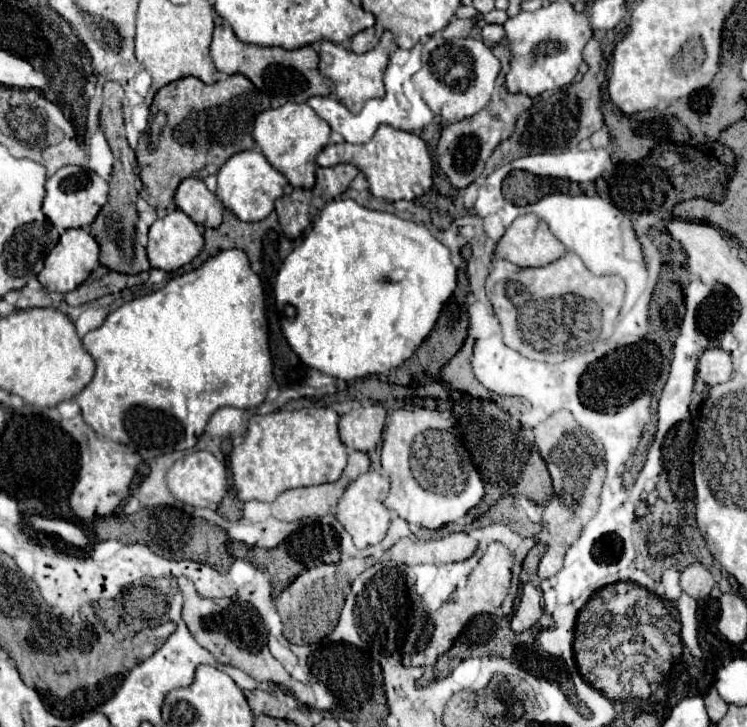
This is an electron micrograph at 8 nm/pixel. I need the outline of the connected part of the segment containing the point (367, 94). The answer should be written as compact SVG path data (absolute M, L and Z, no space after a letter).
M323 41L321 51L319 51L319 69L323 75L327 75L335 83L335 97L339 101L343 101L353 113L359 113L361 107L365 105L365 101L385 95L383 71L387 67L387 57L389 57L389 53L381 45L367 53L357 55L357 53L347 51L331 41Z

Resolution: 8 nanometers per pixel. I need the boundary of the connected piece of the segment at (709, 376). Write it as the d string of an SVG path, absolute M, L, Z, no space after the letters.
M707 349L697 363L697 377L707 385L719 385L731 377L731 355L723 349Z

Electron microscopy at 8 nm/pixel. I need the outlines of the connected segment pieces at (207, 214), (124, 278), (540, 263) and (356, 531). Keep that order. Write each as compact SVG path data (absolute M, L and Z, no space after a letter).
M187 177L175 193L175 205L203 227L219 227L223 203L207 189L203 179Z
M103 265L97 267L93 271L93 275L81 283L75 291L69 291L63 295L63 301L71 307L79 307L83 303L89 303L93 299L99 299L107 293L119 293L127 287L127 281L129 281L129 275L123 275L123 273L113 273L111 269L105 269Z
M505 201L501 215L499 215L499 213L489 213L489 215L497 214L503 223L505 223L505 227L511 225L511 227L505 231L505 235L501 237L501 241L497 243L495 255L501 257L501 259L507 259L507 261L511 261L511 263L515 263L515 265L519 265L519 267L545 267L545 265L557 261L557 257L563 257L563 255L567 253L567 249L565 249L565 245L551 233L549 225L547 225L541 217L537 217L535 213L527 213L527 215L517 217L517 215L519 215L519 209L521 209L521 207L515 207L513 203Z
M369 469L367 473L363 473L361 477L357 477L343 493L343 497L337 503L335 509L335 517L337 521L345 527L345 531L353 537L353 543L357 549L365 549L369 545L377 545L383 541L389 521L391 521L391 513L389 509L383 505L383 499L389 493L389 479L379 475L377 471Z

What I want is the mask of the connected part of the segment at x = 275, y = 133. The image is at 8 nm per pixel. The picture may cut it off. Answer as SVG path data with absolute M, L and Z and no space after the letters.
M285 103L277 109L267 109L257 115L253 127L253 139L261 147L267 161L281 171L293 187L311 189L315 185L315 157L329 143L329 123L315 115L307 103Z

